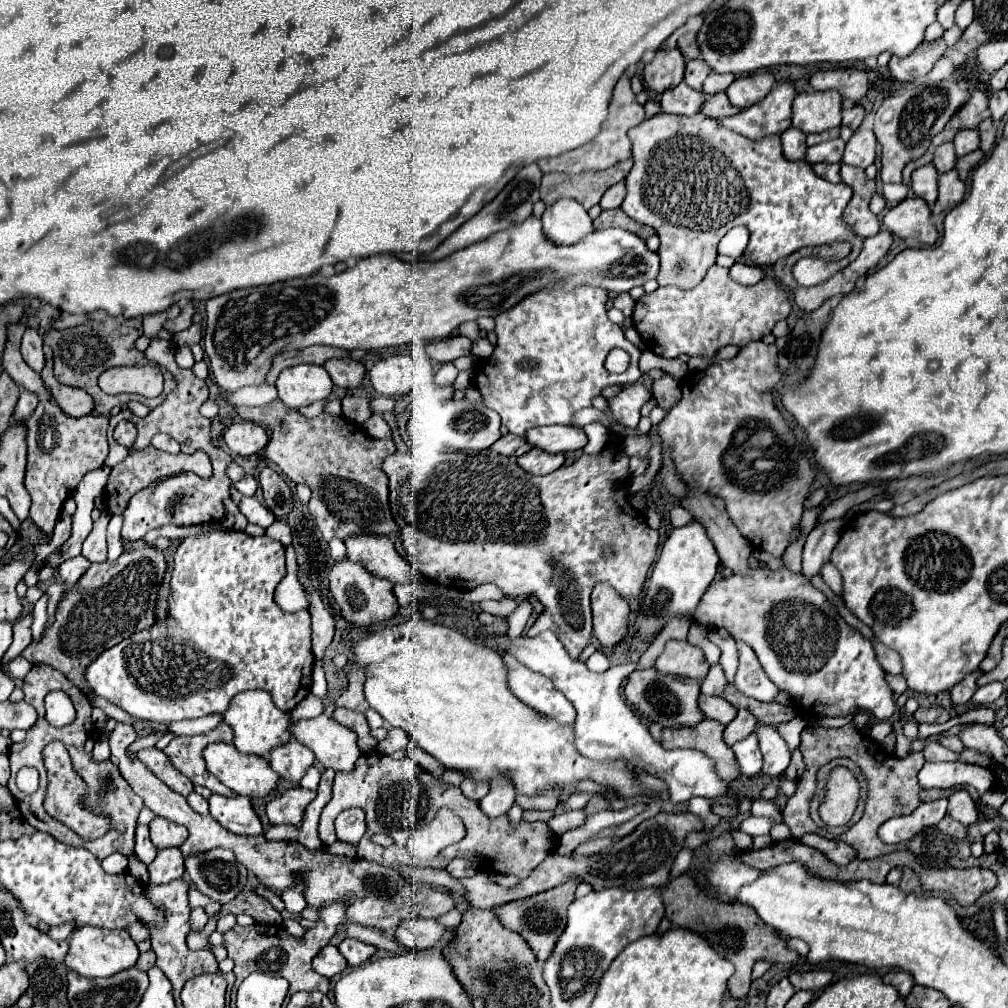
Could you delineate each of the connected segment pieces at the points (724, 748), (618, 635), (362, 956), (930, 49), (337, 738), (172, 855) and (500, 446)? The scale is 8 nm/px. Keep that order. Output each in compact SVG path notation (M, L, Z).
M703 720L693 728L677 728L677 730L663 730L661 746L667 750L673 748L693 748L701 750L715 760L715 768L723 780L733 782L741 776L739 764L733 756L733 750L723 742L725 726L715 720Z
M597 582L591 594L591 610L593 610L593 634L605 644L613 646L623 640L627 630L627 614L629 604L619 592L607 582Z
M345 938L337 948L345 956L349 966L361 966L363 962L367 962L377 952L375 946L365 944L361 940L355 940L355 938Z
M939 38L931 44L921 44L913 54L905 58L891 56L891 62L889 62L891 76L899 82L911 82L915 78L921 78L933 68L933 64L945 54L945 50L947 50L947 44Z
M325 714L313 720L301 720L299 724L293 722L291 734L313 750L323 768L333 768L335 772L353 772L355 762L361 756L355 732Z
M165 848L159 850L157 858L147 866L149 870L149 882L151 884L169 884L183 876L183 856L179 848Z
M507 434L507 436L501 436L501 438L491 446L491 450L497 452L497 454L503 454L503 456L515 456L515 458L519 458L521 454L525 454L525 452L531 450L531 444L527 444L525 438Z

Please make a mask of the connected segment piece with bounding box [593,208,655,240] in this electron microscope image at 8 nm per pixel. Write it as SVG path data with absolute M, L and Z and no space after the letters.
M621 208L601 212L601 214L593 220L593 224L595 224L595 228L599 228L599 230L603 230L603 228L623 228L623 230L629 230L629 232L633 232L633 234L639 234L643 240L647 240L649 236L655 234L649 226L643 226L643 224L631 220Z

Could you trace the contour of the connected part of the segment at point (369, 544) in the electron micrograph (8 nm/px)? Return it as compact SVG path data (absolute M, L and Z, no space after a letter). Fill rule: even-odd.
M357 536L345 540L345 546L351 562L363 564L367 572L391 580L395 586L411 584L419 578L409 562L397 554L393 540L387 540L387 536Z

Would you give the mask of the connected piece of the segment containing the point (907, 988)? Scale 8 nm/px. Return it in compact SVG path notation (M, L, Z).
M889 970L889 972L883 976L883 980L885 980L887 984L895 986L903 998L911 992L911 988L913 988L913 984L915 984L913 976L909 976L909 972L903 972L903 970Z

